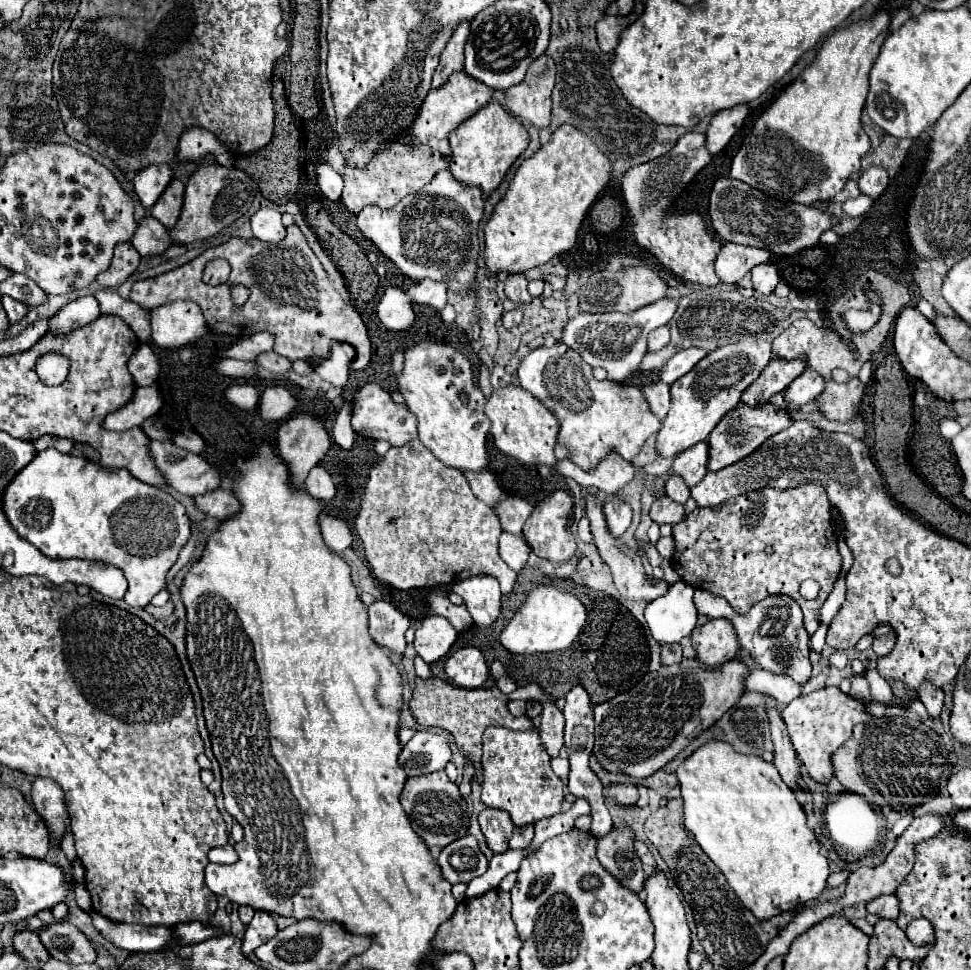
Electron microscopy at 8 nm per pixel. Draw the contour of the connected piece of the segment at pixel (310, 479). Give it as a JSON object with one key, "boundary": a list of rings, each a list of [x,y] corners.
{"boundary":[[[320,465],[312,468],[305,479],[305,489],[317,499],[331,499],[335,487],[332,476]]]}

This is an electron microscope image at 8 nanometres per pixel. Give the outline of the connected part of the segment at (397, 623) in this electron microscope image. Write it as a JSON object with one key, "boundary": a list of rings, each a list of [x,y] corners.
{"boundary":[[[377,601],[369,605],[367,611],[369,611],[369,633],[375,639],[375,643],[391,649],[393,653],[403,653],[405,631],[411,625],[411,619],[387,601]]]}

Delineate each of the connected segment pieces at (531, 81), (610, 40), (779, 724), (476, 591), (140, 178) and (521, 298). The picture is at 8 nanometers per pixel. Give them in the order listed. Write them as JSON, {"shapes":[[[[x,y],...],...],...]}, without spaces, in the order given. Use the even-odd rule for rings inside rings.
{"shapes":[[[[541,55],[541,57],[537,57],[529,65],[529,71],[527,71],[525,79],[505,91],[505,99],[507,99],[509,111],[515,117],[519,117],[519,119],[531,121],[539,129],[549,127],[549,119],[551,119],[551,91],[553,91],[553,85],[555,85],[555,63],[553,63],[553,59],[549,55]]],[[[635,1],[635,7],[633,7],[633,11],[629,15],[625,15],[625,17],[605,15],[603,19],[599,19],[597,25],[595,25],[595,31],[597,31],[597,41],[599,41],[601,51],[613,53],[613,49],[617,47],[617,41],[619,41],[619,33],[627,25],[631,25],[641,13],[643,13],[643,3]]],[[[765,695],[765,709],[769,709],[769,727],[771,727],[771,739],[775,743],[775,761],[773,765],[777,767],[781,779],[789,785],[795,787],[799,779],[799,759],[793,751],[793,743],[787,735],[787,727],[777,711],[777,701],[771,695]]],[[[489,575],[471,577],[455,583],[453,593],[463,597],[463,603],[469,609],[475,625],[489,627],[499,617],[501,589],[497,579]]],[[[147,167],[145,171],[139,171],[133,177],[135,193],[141,199],[145,209],[155,205],[155,201],[167,189],[167,185],[171,183],[173,177],[175,175],[173,175],[173,171],[169,171],[169,167]]],[[[513,273],[507,275],[505,279],[505,295],[507,299],[515,301],[515,303],[531,303],[531,295],[527,291],[527,279],[523,273]]]]}

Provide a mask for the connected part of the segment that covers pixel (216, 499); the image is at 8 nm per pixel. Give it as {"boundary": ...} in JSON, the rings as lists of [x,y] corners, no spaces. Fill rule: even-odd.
{"boundary":[[[217,489],[217,491],[209,491],[205,495],[195,495],[193,497],[193,503],[199,511],[203,511],[205,515],[209,517],[215,517],[215,519],[227,519],[231,515],[235,515],[239,511],[239,501],[237,497],[227,491],[227,489]]]}

